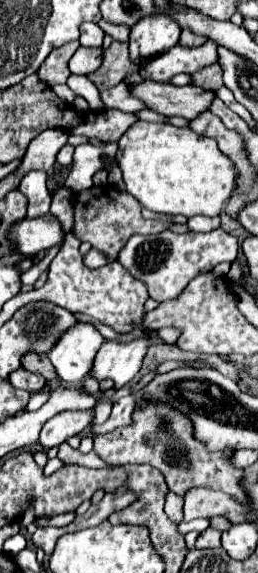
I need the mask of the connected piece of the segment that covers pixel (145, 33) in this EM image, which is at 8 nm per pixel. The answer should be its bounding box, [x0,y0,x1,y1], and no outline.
[130,17,178,65]

